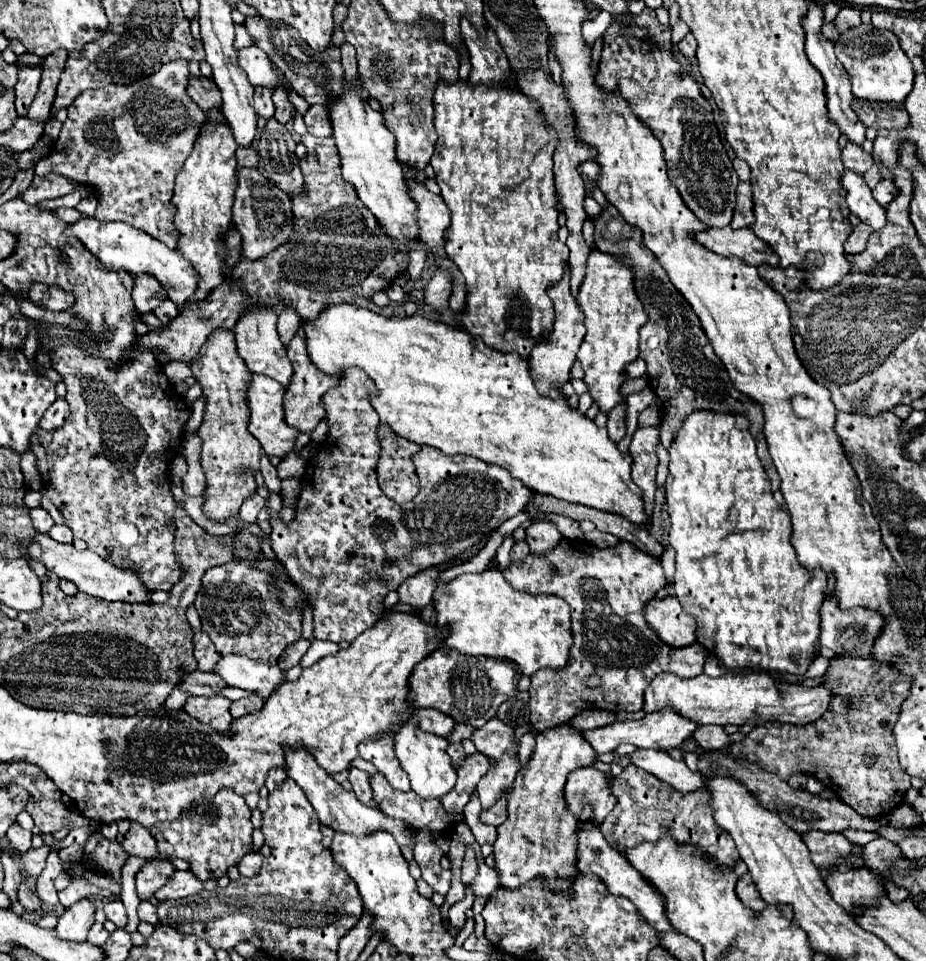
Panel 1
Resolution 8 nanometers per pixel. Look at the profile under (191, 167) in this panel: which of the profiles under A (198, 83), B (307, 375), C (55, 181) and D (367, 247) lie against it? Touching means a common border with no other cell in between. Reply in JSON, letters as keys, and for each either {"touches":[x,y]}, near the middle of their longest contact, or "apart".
{"A":{"touches":[212,108]},"B":"apart","C":"apart","D":{"touches":[208,292]}}

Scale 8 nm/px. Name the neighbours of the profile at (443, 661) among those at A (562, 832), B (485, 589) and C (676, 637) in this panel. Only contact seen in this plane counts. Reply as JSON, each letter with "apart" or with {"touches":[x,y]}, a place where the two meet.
{"A":"apart","B":{"touches":[469,654]},"C":"apart"}

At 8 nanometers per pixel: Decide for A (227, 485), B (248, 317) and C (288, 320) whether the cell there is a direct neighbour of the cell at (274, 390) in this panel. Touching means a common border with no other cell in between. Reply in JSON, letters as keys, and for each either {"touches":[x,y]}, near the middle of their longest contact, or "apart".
{"A":{"touches":[250,414]},"B":{"touches":[271,378]},"C":"apart"}

